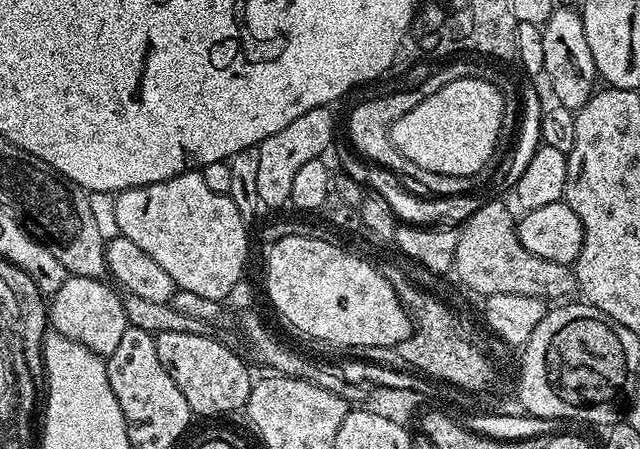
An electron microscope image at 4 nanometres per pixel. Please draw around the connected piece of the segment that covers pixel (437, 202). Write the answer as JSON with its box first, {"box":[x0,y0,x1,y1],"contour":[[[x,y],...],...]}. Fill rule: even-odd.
{"box":[338,151,481,227],"contour":[[[355,151],[348,152],[340,155],[338,168],[345,175],[349,175],[349,179],[362,185],[364,190],[381,195],[381,199],[385,199],[385,203],[389,203],[389,207],[393,207],[395,216],[400,222],[424,227],[435,227],[440,223],[462,223],[469,220],[479,210],[481,201],[475,193],[462,193],[452,197],[410,193],[406,189],[408,186],[391,170],[384,169],[382,165],[372,164]],[[418,195],[423,197],[418,197]]]}

